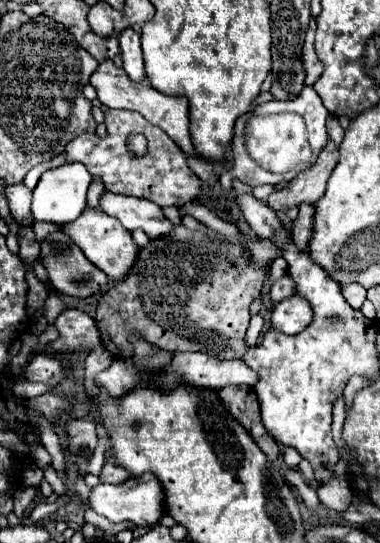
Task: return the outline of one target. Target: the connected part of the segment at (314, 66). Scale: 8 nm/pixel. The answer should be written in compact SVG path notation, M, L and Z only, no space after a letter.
M311 17L311 25L309 25L309 31L307 31L307 37L305 37L305 45L303 45L303 61L305 61L305 69L307 69L305 85L309 85L309 87L313 87L313 83L323 73L323 63L319 61L319 57L315 53L313 39L315 39L315 19Z

